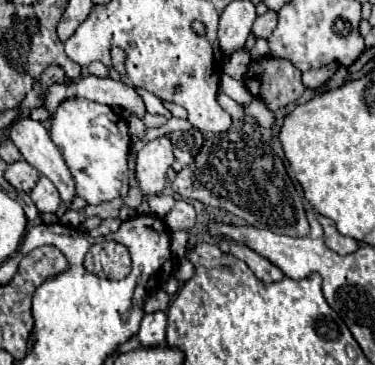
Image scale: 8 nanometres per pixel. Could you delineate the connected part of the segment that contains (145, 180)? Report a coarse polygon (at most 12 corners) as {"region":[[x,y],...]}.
{"region":[[167,135],[137,153],[137,179],[143,195],[165,187],[173,165]]}

